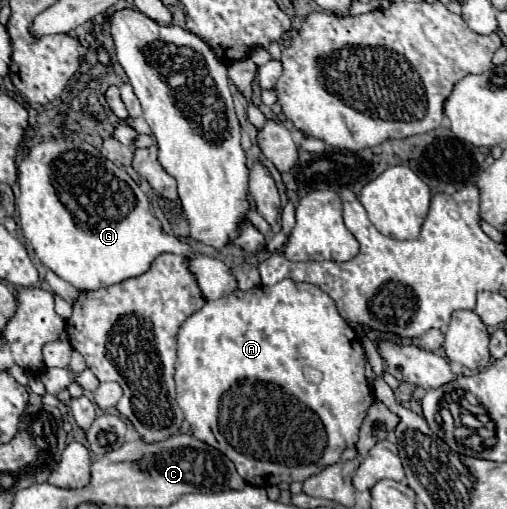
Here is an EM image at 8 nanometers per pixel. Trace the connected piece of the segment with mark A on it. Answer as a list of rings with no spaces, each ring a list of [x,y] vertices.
[[[290,278],[274,284],[274,286],[256,286],[246,292],[234,290],[232,294],[218,298],[218,300],[208,300],[196,314],[192,314],[178,332],[178,360],[176,360],[176,402],[184,412],[184,420],[190,424],[192,434],[206,442],[208,446],[220,450],[224,456],[228,456],[238,474],[252,486],[274,486],[280,482],[304,482],[306,478],[318,474],[322,468],[336,464],[342,456],[342,452],[350,446],[356,444],[358,438],[358,428],[364,420],[364,414],[368,406],[372,404],[372,388],[366,384],[364,376],[364,348],[360,344],[360,338],[356,332],[348,326],[348,322],[338,314],[334,300],[324,294],[318,286],[306,284],[306,282],[294,282]]]

